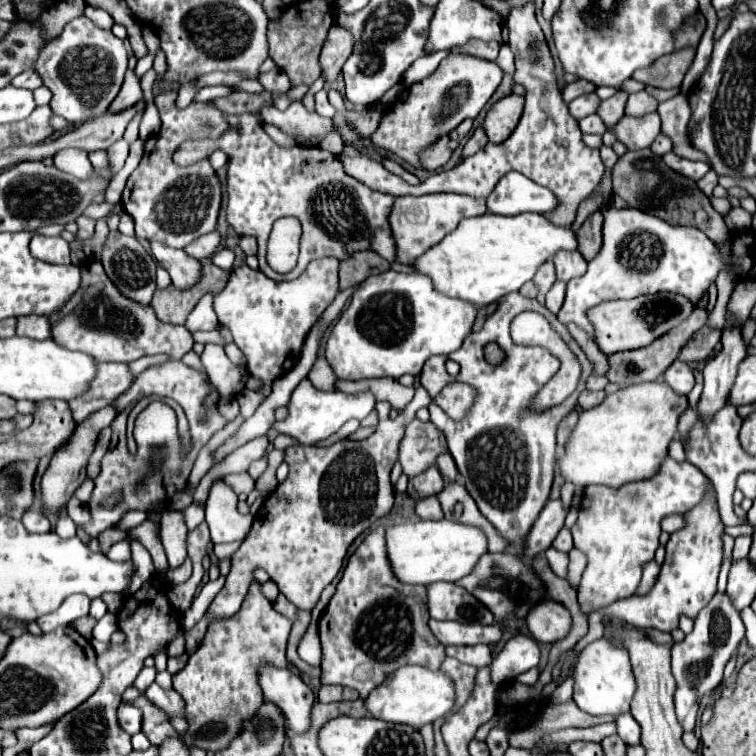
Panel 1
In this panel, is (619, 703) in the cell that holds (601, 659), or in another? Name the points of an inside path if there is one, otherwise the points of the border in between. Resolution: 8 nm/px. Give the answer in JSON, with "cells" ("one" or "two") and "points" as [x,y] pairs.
{"cells":"one","points":[[613,681]]}

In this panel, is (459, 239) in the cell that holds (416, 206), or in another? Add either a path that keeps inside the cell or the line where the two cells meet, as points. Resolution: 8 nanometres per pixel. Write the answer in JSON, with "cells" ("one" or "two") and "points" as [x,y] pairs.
{"cells":"two","points":[[418,258],[427,249],[430,249],[439,241],[442,241],[449,233],[452,233],[452,230],[455,230],[464,218],[478,217],[488,212]]}

